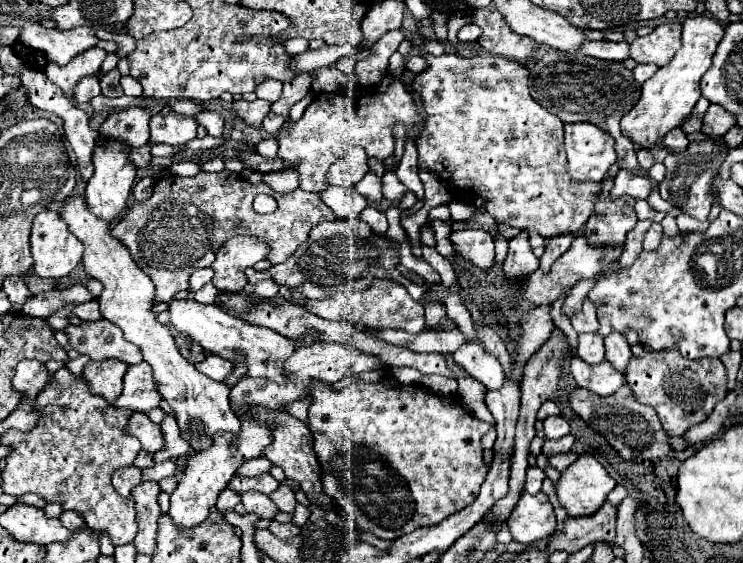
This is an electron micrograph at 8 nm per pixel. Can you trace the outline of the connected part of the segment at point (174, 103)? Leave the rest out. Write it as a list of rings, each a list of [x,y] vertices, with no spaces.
[[[172,99],[172,101],[164,101],[164,105],[168,105],[174,113],[182,113],[182,115],[194,115],[202,109],[202,105],[188,101],[188,99]]]

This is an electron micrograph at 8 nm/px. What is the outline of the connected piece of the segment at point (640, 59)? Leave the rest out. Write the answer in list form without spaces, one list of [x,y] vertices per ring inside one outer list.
[[[678,21],[658,25],[650,35],[638,37],[630,45],[630,57],[636,63],[654,63],[658,67],[668,65],[682,45],[680,29],[682,25]]]

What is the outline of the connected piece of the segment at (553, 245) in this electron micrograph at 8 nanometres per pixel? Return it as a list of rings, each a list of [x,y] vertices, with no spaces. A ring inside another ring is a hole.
[[[574,235],[552,237],[552,239],[548,241],[548,245],[546,245],[544,255],[540,257],[540,269],[542,269],[544,273],[548,273],[548,271],[550,271],[550,265],[552,265],[564,251],[568,251],[568,247],[572,245],[572,241],[574,241]]]

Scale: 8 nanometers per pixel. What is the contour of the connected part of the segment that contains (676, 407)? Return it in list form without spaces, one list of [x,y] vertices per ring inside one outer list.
[[[644,351],[642,357],[632,357],[626,373],[626,383],[632,387],[640,403],[652,405],[670,437],[684,435],[692,425],[702,423],[718,401],[726,397],[726,373],[718,359],[706,357],[700,361],[684,359],[676,351],[652,353]]]

